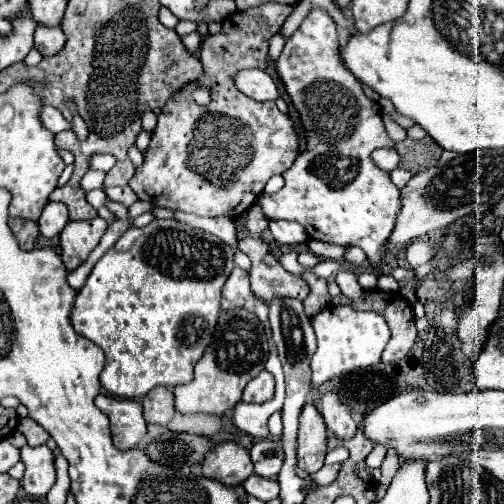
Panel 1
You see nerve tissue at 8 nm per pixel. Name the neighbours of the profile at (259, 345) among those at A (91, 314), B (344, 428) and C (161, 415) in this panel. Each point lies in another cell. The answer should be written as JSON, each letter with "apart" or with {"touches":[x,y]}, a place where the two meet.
{"A":{"touches":[202,354]},"B":"apart","C":{"touches":[173,399]}}

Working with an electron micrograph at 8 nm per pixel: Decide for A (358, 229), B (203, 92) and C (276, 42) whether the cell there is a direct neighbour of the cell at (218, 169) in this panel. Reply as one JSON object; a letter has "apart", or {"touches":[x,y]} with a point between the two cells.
{"A":{"touches":[291,165]},"B":{"touches":[194,100]},"C":{"touches":[268,45]}}

